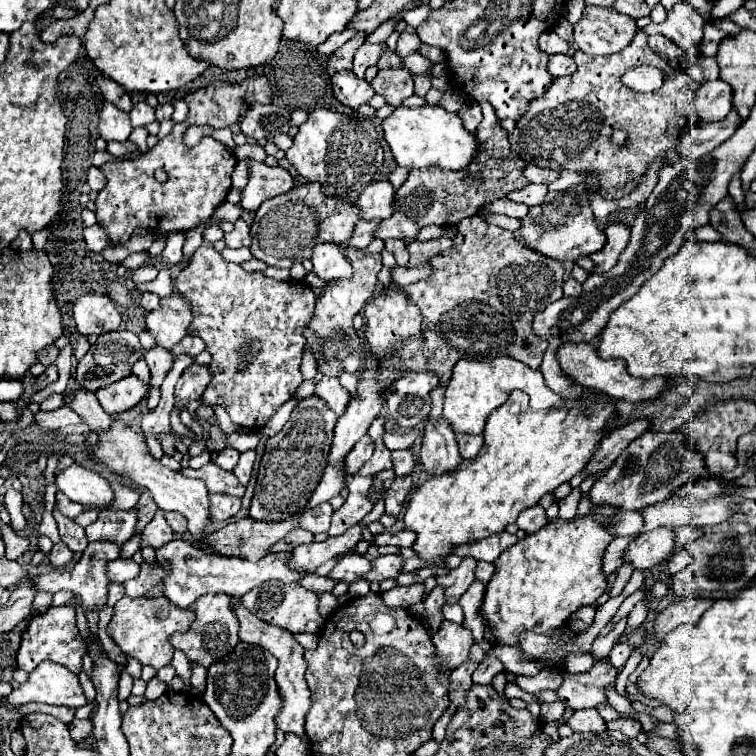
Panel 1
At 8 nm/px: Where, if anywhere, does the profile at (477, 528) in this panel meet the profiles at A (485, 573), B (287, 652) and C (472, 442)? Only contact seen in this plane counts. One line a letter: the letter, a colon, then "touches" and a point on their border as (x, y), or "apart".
A: apart
B: apart
C: touches (478, 452)

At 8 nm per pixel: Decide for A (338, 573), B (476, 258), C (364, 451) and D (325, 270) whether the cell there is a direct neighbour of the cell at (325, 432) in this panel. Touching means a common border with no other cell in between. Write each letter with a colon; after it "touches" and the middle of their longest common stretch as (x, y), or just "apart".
A: apart
B: touches (327, 463)
C: apart
D: apart

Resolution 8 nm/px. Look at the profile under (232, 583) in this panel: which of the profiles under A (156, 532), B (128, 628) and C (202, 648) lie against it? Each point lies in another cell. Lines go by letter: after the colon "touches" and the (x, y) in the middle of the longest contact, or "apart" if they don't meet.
A: touches (166, 543)
B: touches (174, 603)
C: touches (211, 593)

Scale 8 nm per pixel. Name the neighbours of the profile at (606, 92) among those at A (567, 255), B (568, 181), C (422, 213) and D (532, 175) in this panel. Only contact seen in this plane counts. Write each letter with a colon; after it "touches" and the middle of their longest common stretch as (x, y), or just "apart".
A: touches (597, 178)
B: touches (572, 171)
C: touches (513, 151)
D: touches (542, 167)

